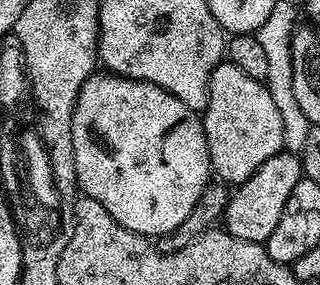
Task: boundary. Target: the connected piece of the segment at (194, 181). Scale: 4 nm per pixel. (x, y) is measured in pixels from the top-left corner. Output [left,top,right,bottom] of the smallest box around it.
[71,72,213,240]

